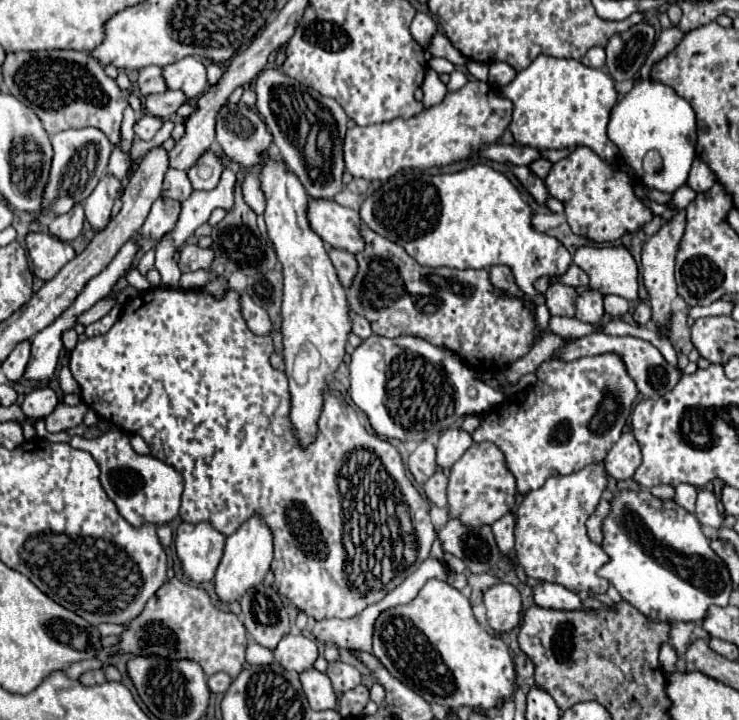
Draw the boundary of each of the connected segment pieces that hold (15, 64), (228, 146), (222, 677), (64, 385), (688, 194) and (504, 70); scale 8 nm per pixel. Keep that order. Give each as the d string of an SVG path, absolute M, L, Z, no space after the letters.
M62 49L6 53L2 73L6 91L38 115L48 135L76 127L98 127L112 145L120 141L120 123L130 91L120 91L116 81L104 73L102 63L90 53Z
M226 103L216 115L216 141L234 163L254 167L260 163L260 155L268 151L272 137L256 111Z
M216 673L216 675L208 677L208 687L214 693L224 693L230 687L230 683L232 683L232 677L226 673Z
M61 368L59 373L59 383L63 394L72 394L80 392L79 386L75 379L72 377L71 372L63 372L63 368Z
M682 185L682 187L678 187L678 189L674 191L672 199L670 199L666 205L668 205L668 207L676 207L676 203L684 203L684 207L686 207L694 197L696 197L696 193L694 193L688 185Z
M490 63L488 67L490 67L488 83L494 85L496 89L506 87L506 85L516 77L516 71L514 71L508 63Z

